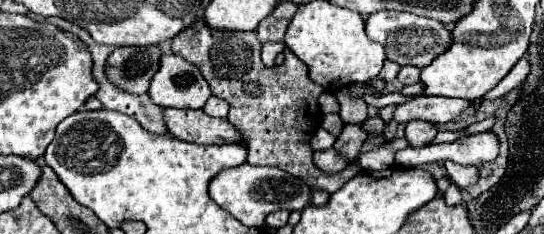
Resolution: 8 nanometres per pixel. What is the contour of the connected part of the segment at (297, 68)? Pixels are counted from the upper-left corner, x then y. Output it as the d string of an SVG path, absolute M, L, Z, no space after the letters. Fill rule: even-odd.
M203 17L175 35L175 39L171 39L171 49L189 63L195 63L209 81L213 95L225 99L231 105L227 119L231 119L231 123L245 137L247 163L283 169L285 173L303 179L311 189L321 187L329 193L339 191L347 181L363 171L359 165L349 165L349 161L333 147L313 155L309 141L315 133L313 129L317 129L323 119L317 101L323 93L323 87L309 79L307 67L289 49L285 49L283 65L265 67L261 61L261 43L253 31L215 31L207 27ZM323 171L335 175L323 175Z

